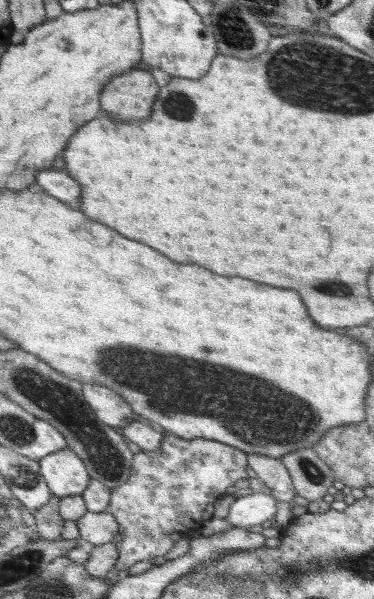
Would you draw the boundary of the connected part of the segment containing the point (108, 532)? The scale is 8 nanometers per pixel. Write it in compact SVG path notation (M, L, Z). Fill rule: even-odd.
M86 511L84 516L75 521L80 529L79 540L91 545L111 543L113 537L119 532L119 522L116 521L115 515L111 515L108 511L99 513Z

